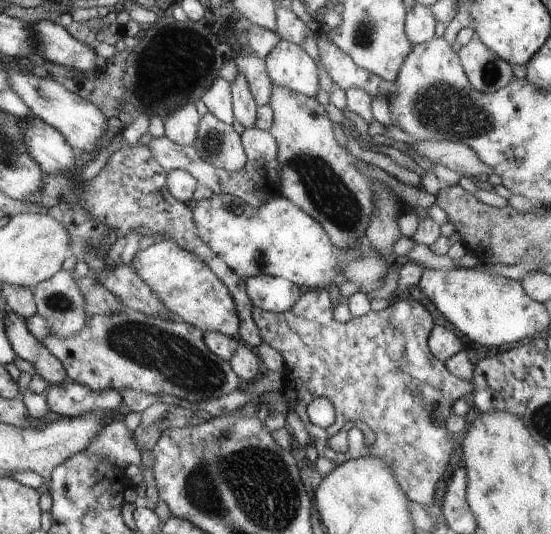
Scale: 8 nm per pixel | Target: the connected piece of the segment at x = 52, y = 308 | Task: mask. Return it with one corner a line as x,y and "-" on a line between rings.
60,270
32,289
37,314
45,317
51,335
69,339
85,329
85,301
70,271

